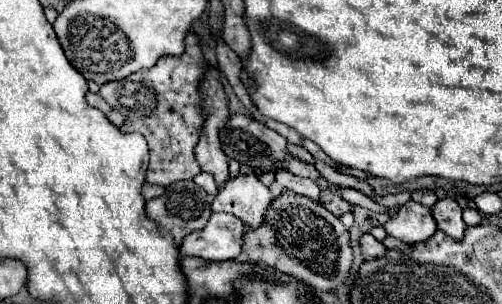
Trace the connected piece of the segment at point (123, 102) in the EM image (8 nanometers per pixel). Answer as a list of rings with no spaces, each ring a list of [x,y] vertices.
[[[187,35],[185,39],[185,53],[179,55],[179,57],[173,57],[173,55],[163,55],[161,61],[157,61],[151,69],[147,71],[137,71],[121,81],[111,81],[111,83],[105,83],[101,89],[99,89],[99,95],[117,111],[121,111],[125,115],[125,123],[121,127],[121,131],[125,133],[141,133],[147,143],[149,143],[149,151],[151,151],[151,163],[149,163],[149,169],[147,169],[147,183],[151,185],[161,185],[161,187],[167,187],[171,185],[173,181],[179,181],[179,179],[193,179],[195,175],[201,173],[201,167],[195,159],[195,145],[199,141],[199,129],[203,125],[203,115],[199,111],[199,101],[201,97],[197,95],[199,93],[199,83],[201,83],[201,77],[205,73],[205,61],[203,61],[203,55],[201,55],[201,47],[199,47],[199,41],[195,35]]]

